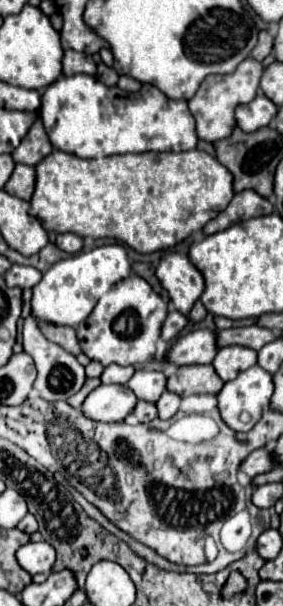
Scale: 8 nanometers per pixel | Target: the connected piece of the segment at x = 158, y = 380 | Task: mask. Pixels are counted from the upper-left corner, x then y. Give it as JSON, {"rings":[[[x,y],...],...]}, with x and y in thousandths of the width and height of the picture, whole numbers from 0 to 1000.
{"rings":[[[495,611],[459,624],[452,640],[481,650],[488,660],[551,663],[558,653],[587,644],[587,620],[572,611]]]}

